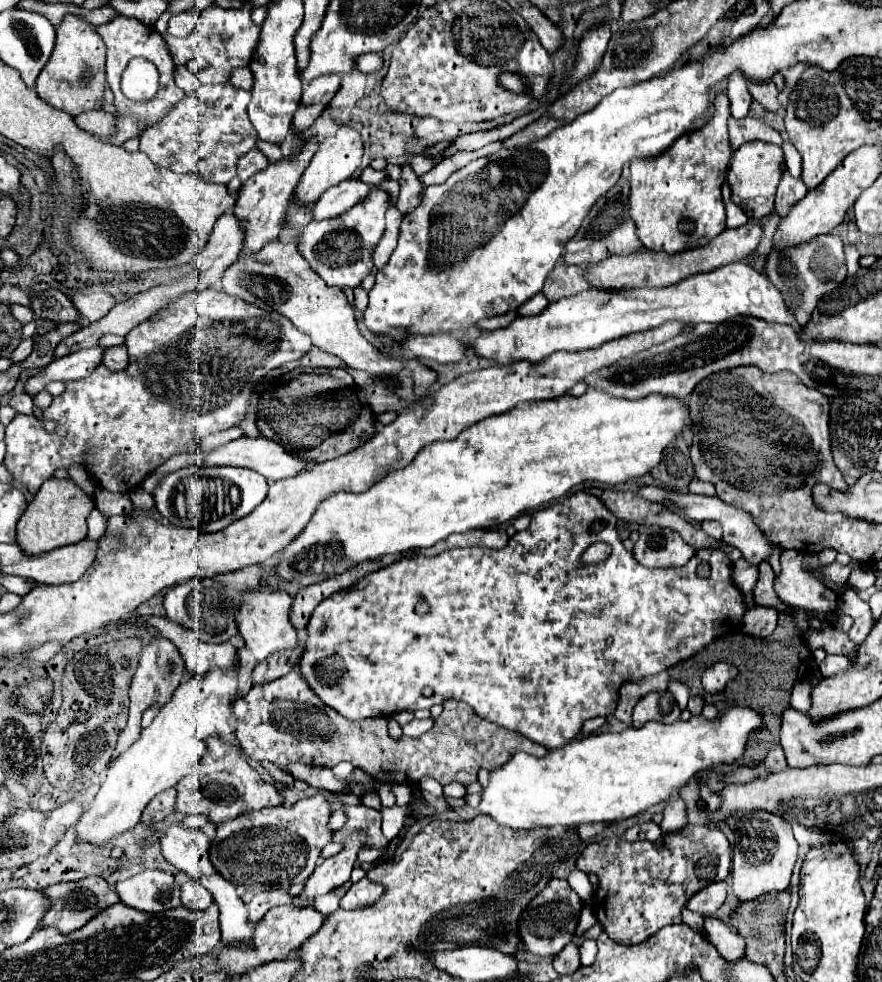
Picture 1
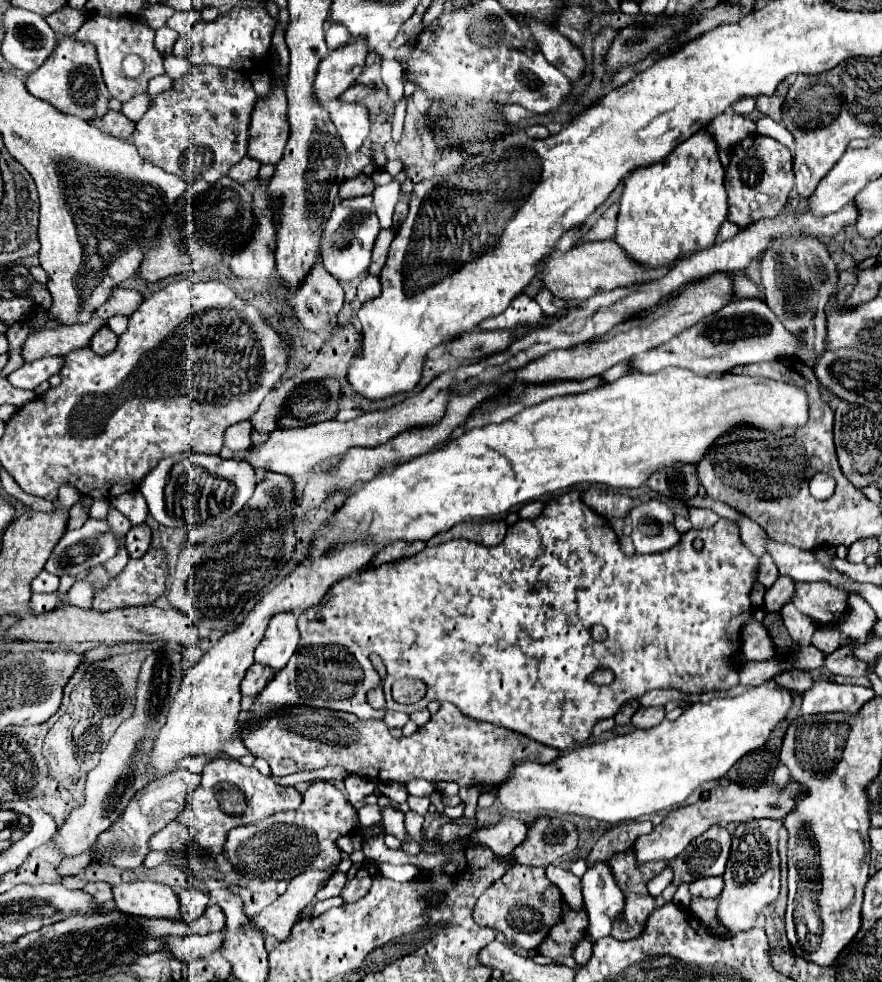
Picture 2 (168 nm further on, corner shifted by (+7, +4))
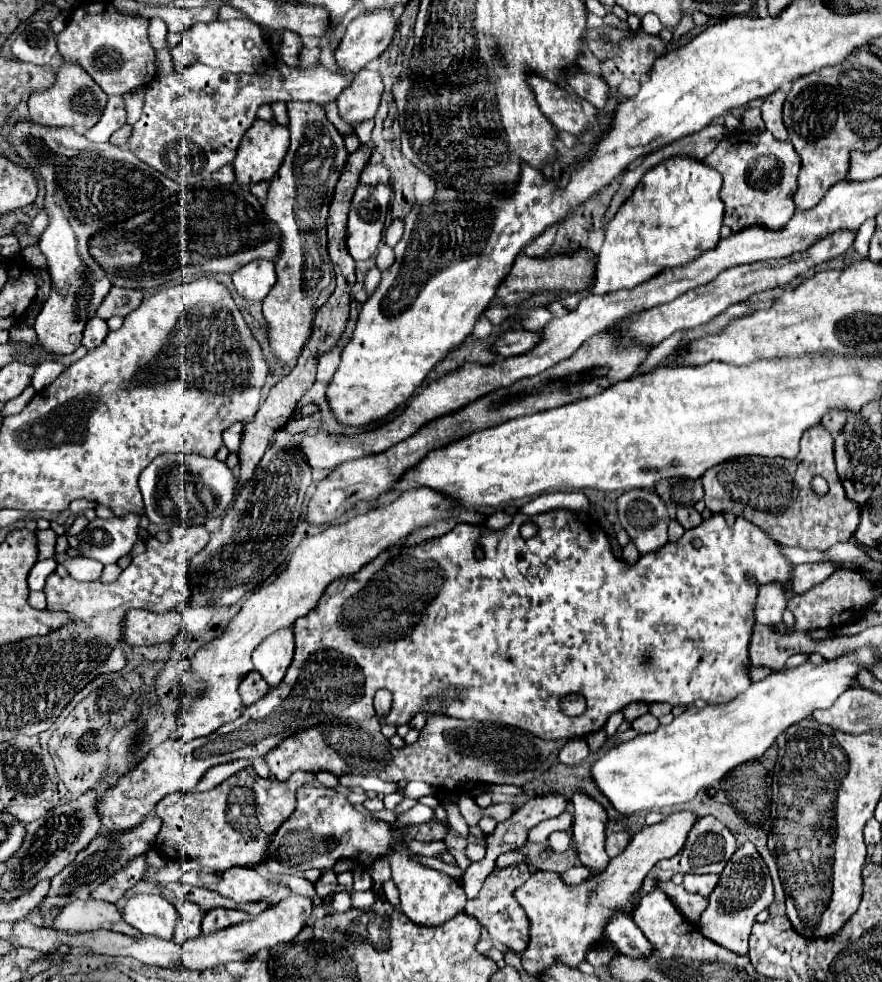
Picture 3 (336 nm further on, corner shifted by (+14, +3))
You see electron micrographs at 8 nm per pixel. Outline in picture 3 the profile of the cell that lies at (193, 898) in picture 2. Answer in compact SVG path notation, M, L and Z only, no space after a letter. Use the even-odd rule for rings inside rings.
M192 905L188 917L180 917L174 941L178 945L184 945L184 941L190 941L190 939L198 937L200 935L200 919L202 919L202 911L196 905Z

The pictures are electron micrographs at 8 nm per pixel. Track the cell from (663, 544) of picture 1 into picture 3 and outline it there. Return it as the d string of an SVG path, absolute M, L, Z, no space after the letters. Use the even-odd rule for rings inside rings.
M630 489L616 499L616 511L622 527L638 551L650 553L668 543L668 511L664 501L650 489Z

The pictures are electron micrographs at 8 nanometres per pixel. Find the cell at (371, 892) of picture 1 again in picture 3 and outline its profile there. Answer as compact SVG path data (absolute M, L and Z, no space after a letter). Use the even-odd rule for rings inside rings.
M354 891L354 893L352 893L352 905L354 905L356 909L368 909L368 907L374 905L374 901L376 901L376 897L374 897L372 891L364 891L364 893Z

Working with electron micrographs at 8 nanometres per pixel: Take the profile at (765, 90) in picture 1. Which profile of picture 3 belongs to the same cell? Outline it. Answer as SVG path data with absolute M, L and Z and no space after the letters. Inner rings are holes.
M776 91L772 95L768 95L762 103L762 119L766 123L766 129L780 141L788 139L788 131L782 123L782 105L784 105L784 93Z

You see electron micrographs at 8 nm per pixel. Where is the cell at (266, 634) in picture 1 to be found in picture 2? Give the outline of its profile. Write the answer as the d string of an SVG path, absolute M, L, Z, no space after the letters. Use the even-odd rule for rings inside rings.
M293 612L273 616L261 644L255 648L255 662L281 670L299 644L299 630Z

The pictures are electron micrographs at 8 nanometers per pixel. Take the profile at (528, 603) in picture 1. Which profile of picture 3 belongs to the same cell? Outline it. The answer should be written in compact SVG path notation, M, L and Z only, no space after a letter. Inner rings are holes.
M566 509L546 511L546 513L538 513L538 515L518 513L514 517L514 521L504 529L488 529L484 525L458 523L450 533L446 533L426 545L386 549L384 553L380 553L380 557L376 557L368 565L364 565L364 569L360 569L356 575L342 577L342 579L336 579L334 583L330 583L328 589L324 591L322 599L318 601L316 609L312 609L308 615L300 617L294 623L296 625L296 653L294 653L294 661L292 661L286 677L282 679L280 687L272 689L258 703L246 707L238 721L226 723L224 727L216 729L216 733L210 733L208 737L200 737L200 739L192 739L192 741L182 741L182 739L164 741L156 749L152 749L152 753L148 753L148 757L144 761L140 761L140 765L136 765L136 769L132 769L132 773L120 777L120 781L116 781L116 785L106 789L104 795L100 795L100 799L96 801L96 813L100 813L100 821L102 821L102 833L108 835L108 831L120 833L120 831L134 829L134 825L140 825L140 821L144 821L144 815L148 817L154 811L156 803L162 797L176 793L176 791L192 791L196 787L196 783L204 777L204 773L214 765L230 763L236 759L264 757L264 753L276 749L276 745L280 741L288 739L292 733L322 725L334 717L356 719L356 721L364 721L364 719L374 717L372 699L374 699L374 693L384 687L394 693L392 711L380 719L380 723L386 723L386 725L396 725L396 727L406 725L412 721L412 717L416 713L430 713L430 715L444 713L444 715L456 717L456 719L494 721L494 723L520 727L520 729L526 729L542 739L560 739L560 737L576 739L576 737L584 737L592 731L600 731L606 725L608 717L612 713L624 709L628 703L662 701L662 703L670 703L670 705L692 705L696 699L702 699L708 705L730 703L740 693L744 693L748 689L748 685L752 683L748 677L748 671L750 671L748 645L750 645L754 623L756 623L754 607L756 607L758 587L768 585L768 583L780 583L784 587L784 593L790 593L788 581L790 581L792 569L794 569L794 565L782 555L778 543L774 539L770 539L760 527L756 527L754 523L750 523L744 517L736 517L736 523L730 527L726 523L724 515L720 515L720 513L702 521L696 529L688 529L680 541L668 543L668 545L660 547L658 551L642 555L638 559L638 563L634 563L634 565L628 565L626 561L618 561L612 555L610 543L604 535L602 527L598 525L598 521L590 513L576 513L576 511L566 511ZM526 521L532 521L540 527L538 535L532 539L522 539L522 535L520 535L520 525ZM694 539L702 541L700 549L696 549L692 545ZM478 549L484 553L484 559L476 557ZM746 573L754 573L754 577L758 579L758 585L750 585L746 581ZM364 637L376 637L376 641L364 641ZM568 693L582 693L586 697L588 709L584 711L584 715L570 719L560 711L558 703Z

